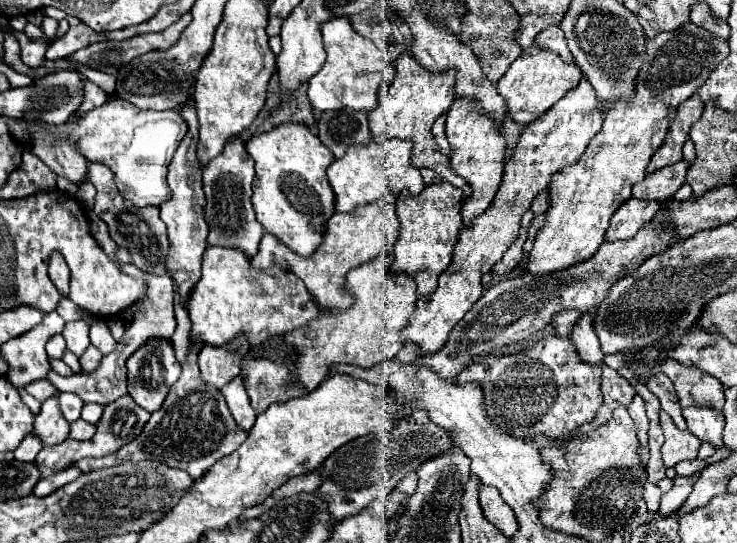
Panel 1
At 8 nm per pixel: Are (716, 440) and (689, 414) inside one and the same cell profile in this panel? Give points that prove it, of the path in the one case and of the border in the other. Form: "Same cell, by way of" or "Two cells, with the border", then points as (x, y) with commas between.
Same cell, by way of (705, 414)

